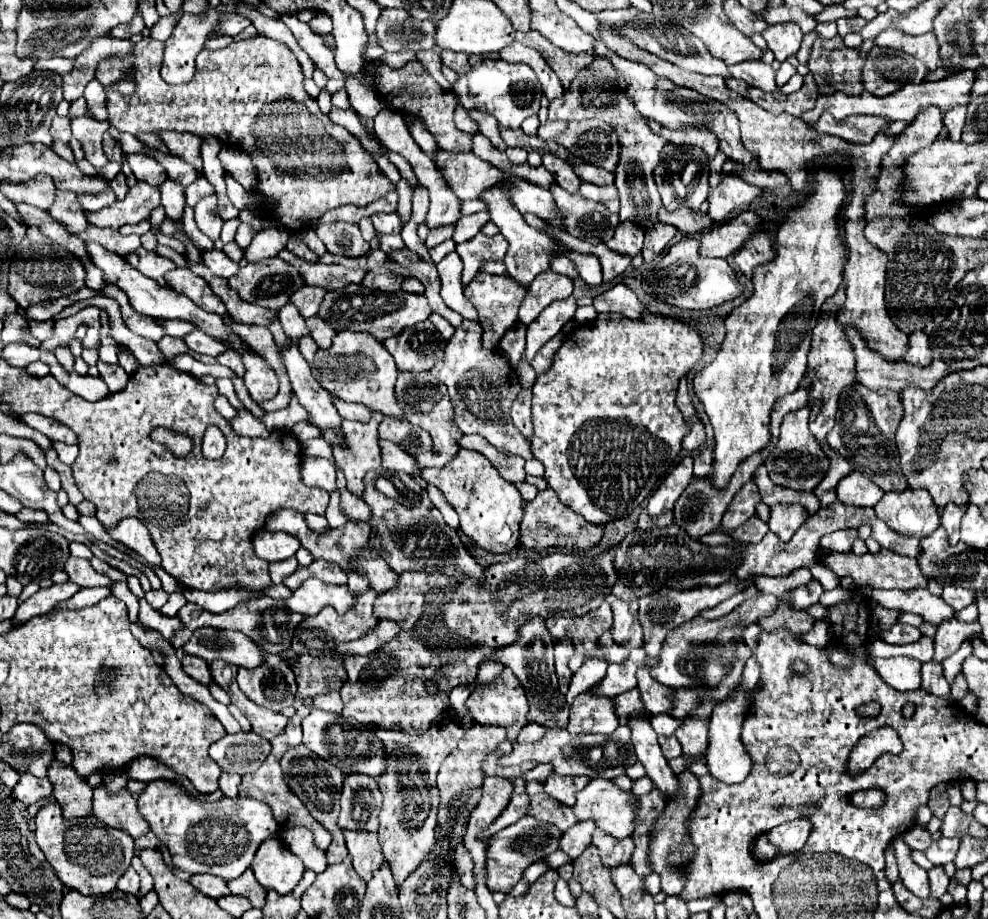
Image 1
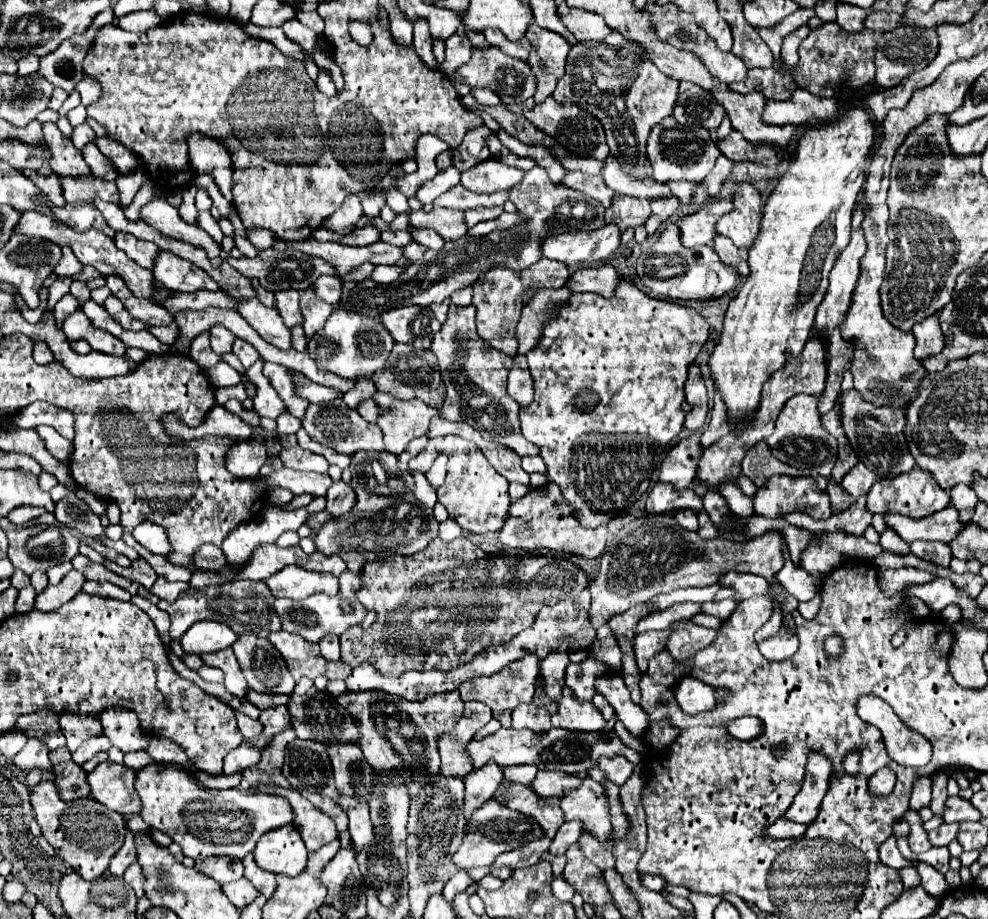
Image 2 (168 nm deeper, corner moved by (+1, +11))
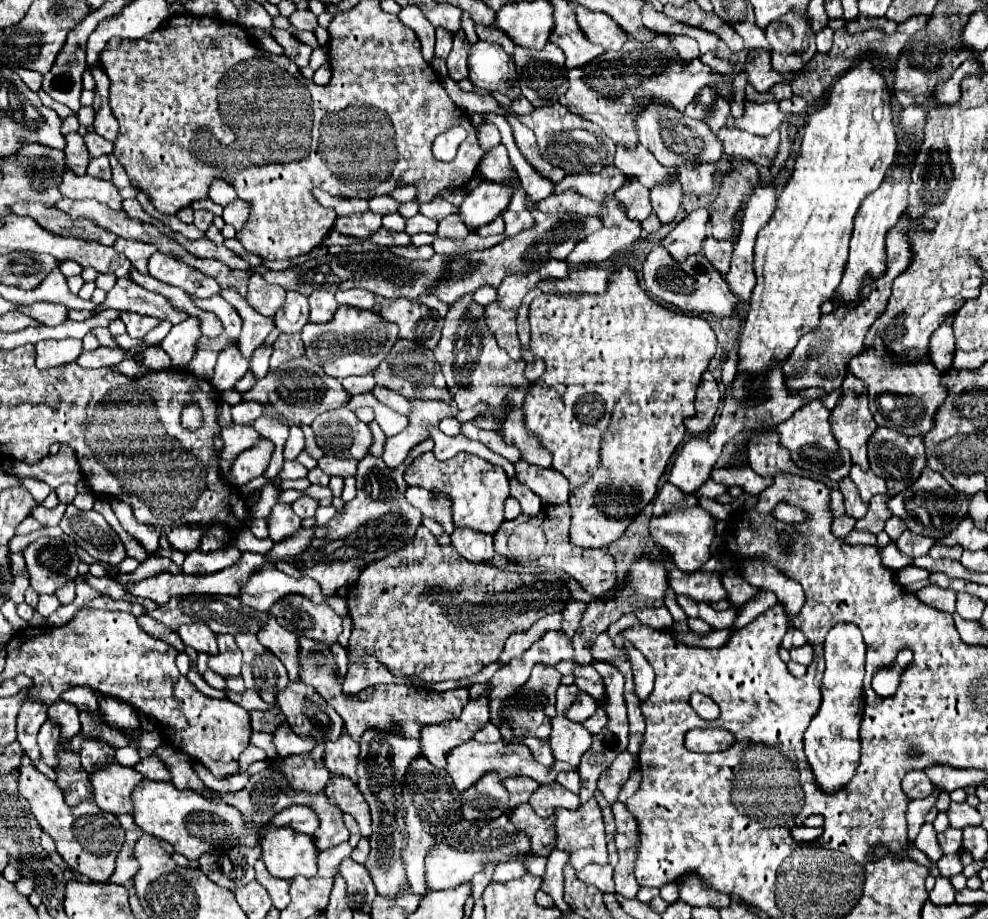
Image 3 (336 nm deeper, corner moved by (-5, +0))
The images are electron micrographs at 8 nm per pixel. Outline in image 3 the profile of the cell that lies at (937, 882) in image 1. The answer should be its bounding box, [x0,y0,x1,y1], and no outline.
[938,854,962,878]

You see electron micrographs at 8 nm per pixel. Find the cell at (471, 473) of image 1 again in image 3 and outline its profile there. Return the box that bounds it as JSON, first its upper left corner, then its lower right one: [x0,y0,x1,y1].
[404,452,508,534]

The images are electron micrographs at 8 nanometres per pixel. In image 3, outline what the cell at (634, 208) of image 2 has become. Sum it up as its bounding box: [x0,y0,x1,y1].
[616,176,652,222]

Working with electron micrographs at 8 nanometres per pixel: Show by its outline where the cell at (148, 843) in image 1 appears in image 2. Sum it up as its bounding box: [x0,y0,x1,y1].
[124,815,150,835]

